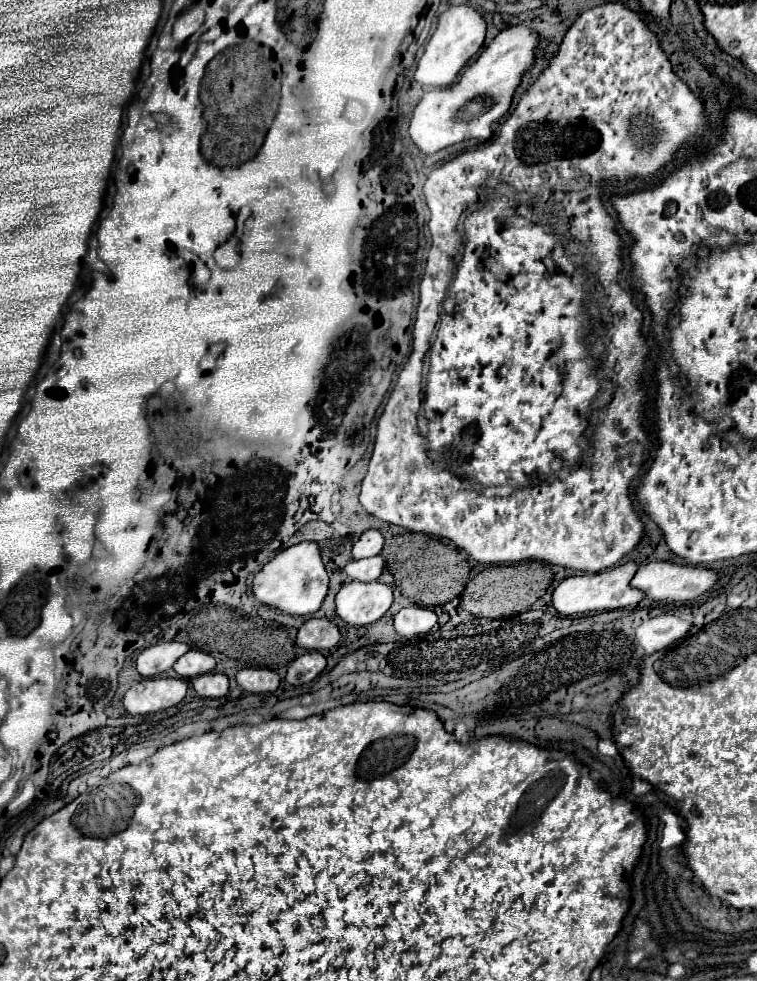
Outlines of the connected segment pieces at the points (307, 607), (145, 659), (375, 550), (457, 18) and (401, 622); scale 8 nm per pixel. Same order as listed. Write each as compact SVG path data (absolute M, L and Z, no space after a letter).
M301 541L297 545L279 551L253 577L251 591L253 597L267 607L275 607L291 615L311 615L321 607L327 595L327 585L329 585L329 573L325 571L325 565L321 561L319 545L315 541Z
M159 643L147 647L139 657L137 657L137 671L143 677L157 677L163 671L171 669L177 657L187 653L189 647L185 643Z
M367 529L359 541L351 549L351 559L363 559L363 557L375 557L383 549L383 535L377 529Z
M469 5L449 7L445 13L439 15L439 25L417 63L413 79L423 87L451 85L459 75L459 71L465 67L465 63L481 49L483 41L485 41L485 21L481 19L481 15Z
M411 605L401 609L393 621L393 627L401 637L413 637L427 633L437 623L437 615L433 613L433 609Z

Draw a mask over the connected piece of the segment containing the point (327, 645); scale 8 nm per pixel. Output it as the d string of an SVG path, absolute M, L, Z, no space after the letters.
M307 619L297 633L297 645L309 651L329 651L339 639L339 629L327 619Z

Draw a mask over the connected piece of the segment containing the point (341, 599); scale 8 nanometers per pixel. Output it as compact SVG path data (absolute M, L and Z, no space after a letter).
M351 581L339 589L335 595L335 615L345 623L363 627L375 623L387 613L393 601L393 589L373 581L359 583Z

